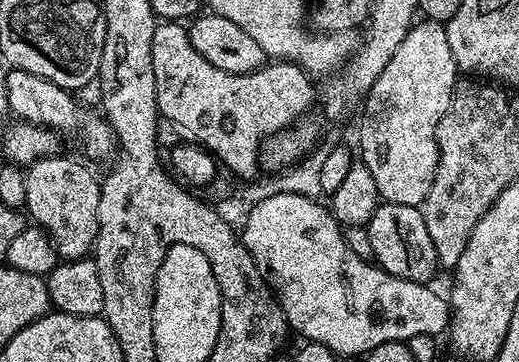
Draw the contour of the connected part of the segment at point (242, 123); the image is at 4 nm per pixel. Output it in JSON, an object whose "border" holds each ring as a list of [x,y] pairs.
{"border":[[[165,21],[156,24],[153,31],[153,79],[155,80],[155,98],[157,99],[157,107],[159,108],[159,116],[164,122],[172,121],[175,125],[180,125],[187,132],[188,138],[194,139],[198,144],[204,145],[211,153],[215,154],[220,166],[224,170],[228,169],[231,173],[243,177],[239,179],[251,179],[258,169],[261,169],[261,150],[263,142],[274,133],[281,133],[284,129],[290,129],[296,124],[298,113],[307,113],[311,109],[311,104],[315,101],[315,89],[311,86],[312,78],[307,70],[302,69],[300,65],[296,65],[293,61],[285,61],[282,59],[272,60],[263,66],[262,69],[253,71],[249,75],[233,75],[229,71],[221,71],[221,67],[213,67],[213,63],[209,63],[209,59],[197,55],[197,51],[193,47],[193,43],[189,39],[187,29],[180,22]]]}

